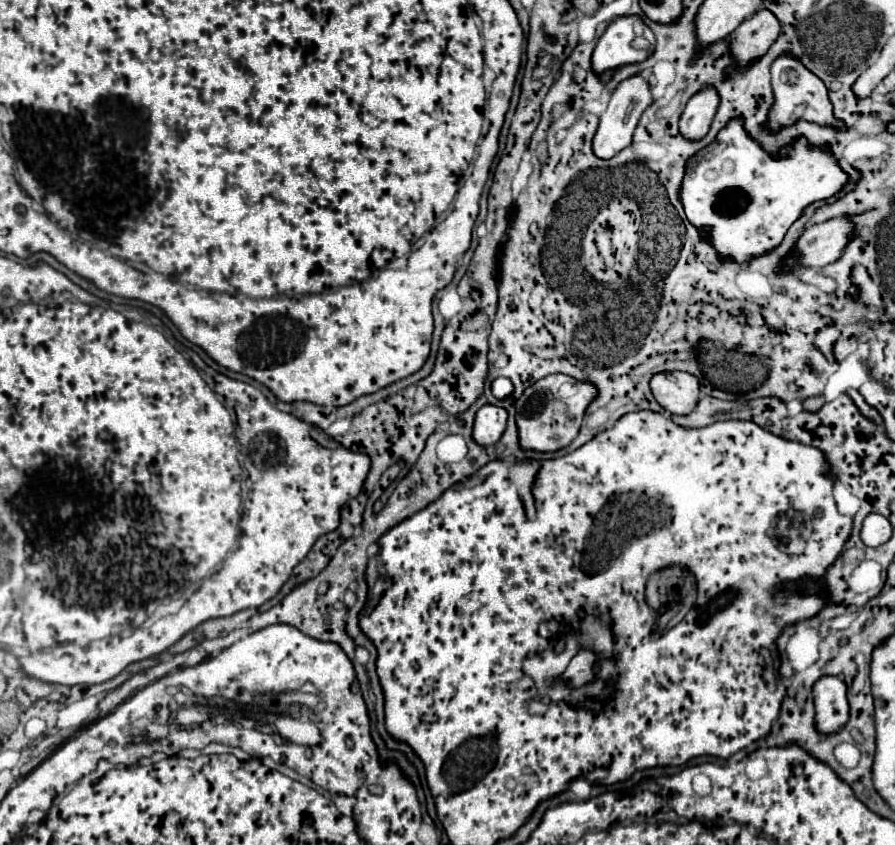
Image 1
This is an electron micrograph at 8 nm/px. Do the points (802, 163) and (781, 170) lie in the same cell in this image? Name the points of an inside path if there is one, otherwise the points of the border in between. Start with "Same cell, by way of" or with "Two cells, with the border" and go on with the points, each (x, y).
Same cell, by way of (793, 168)

